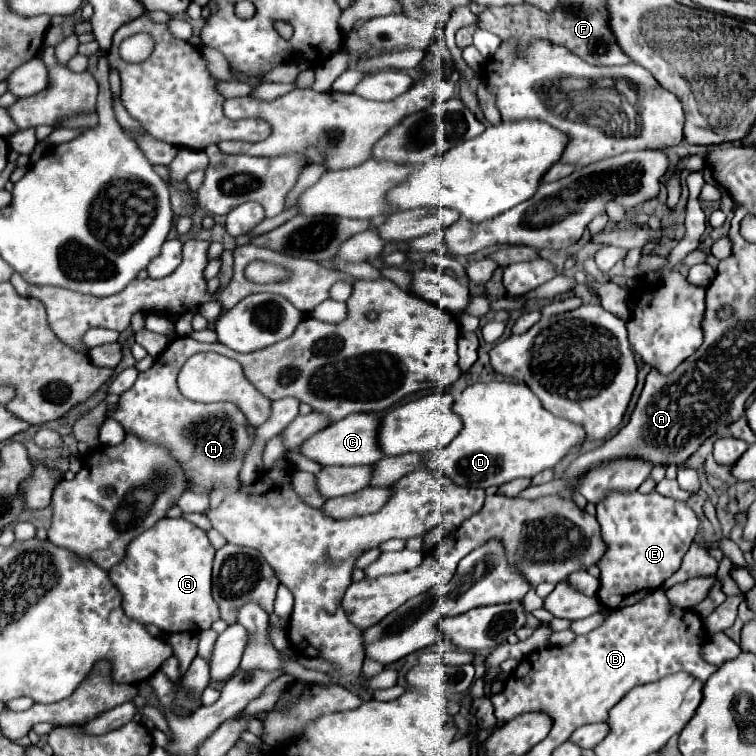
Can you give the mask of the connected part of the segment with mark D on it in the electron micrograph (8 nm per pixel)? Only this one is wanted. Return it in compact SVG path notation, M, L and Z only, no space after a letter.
M478 382L470 384L464 388L458 400L454 400L454 414L462 420L462 430L458 436L440 450L428 452L422 456L422 464L432 470L436 476L444 474L448 476L454 484L474 484L480 488L490 488L490 486L500 486L504 482L510 482L514 478L534 478L538 472L546 468L554 468L566 452L582 442L582 428L576 424L570 424L562 418L556 418L554 414L546 412L538 398L526 388L526 384L514 384L514 382Z

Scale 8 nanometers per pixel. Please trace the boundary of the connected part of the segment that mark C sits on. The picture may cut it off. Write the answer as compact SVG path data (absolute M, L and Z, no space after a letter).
M350 414L310 436L300 446L300 454L320 466L372 466L382 458L382 452L374 448L374 424L378 424L378 414Z

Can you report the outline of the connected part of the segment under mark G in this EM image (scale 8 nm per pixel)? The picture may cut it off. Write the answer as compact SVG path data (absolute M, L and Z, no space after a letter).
M162 518L158 524L136 536L120 564L108 576L122 594L122 608L128 618L154 624L162 632L202 632L220 618L212 598L214 548L204 530L184 518Z

